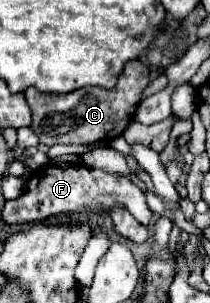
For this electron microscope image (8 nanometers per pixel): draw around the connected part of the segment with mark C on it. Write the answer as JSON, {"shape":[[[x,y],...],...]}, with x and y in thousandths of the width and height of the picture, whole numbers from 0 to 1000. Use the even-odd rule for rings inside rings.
{"shape":[[[662,195],[605,201],[595,228],[557,254],[557,281],[538,294],[490,287],[386,287],[338,307],[186,307],[167,294],[129,294],[119,320],[157,373],[148,426],[214,479],[414,479],[452,465],[519,465],[567,452],[595,419],[624,406],[643,380],[643,353],[671,333],[681,294],[710,281],[710,215],[681,215]]]}

